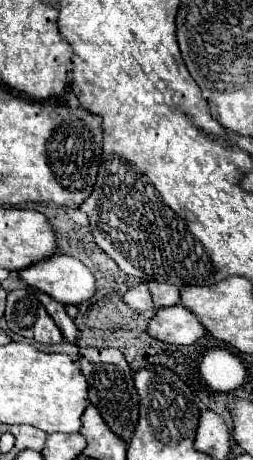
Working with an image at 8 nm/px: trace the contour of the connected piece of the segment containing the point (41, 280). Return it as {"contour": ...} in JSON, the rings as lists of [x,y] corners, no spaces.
{"contour":[[[52,254],[36,266],[18,272],[26,286],[32,286],[62,304],[80,304],[94,296],[96,280],[92,272],[76,258]]]}

